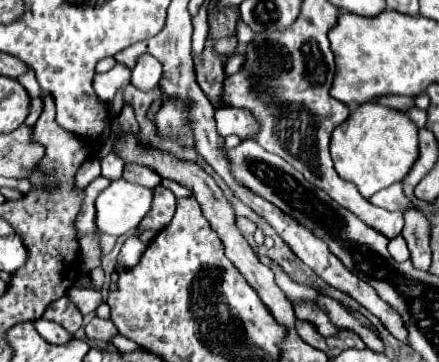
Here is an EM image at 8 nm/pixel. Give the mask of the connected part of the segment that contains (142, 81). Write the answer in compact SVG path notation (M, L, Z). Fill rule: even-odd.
M141 55L137 59L135 69L131 71L131 83L143 91L149 91L155 87L161 79L161 63L157 59L151 59L151 55Z

